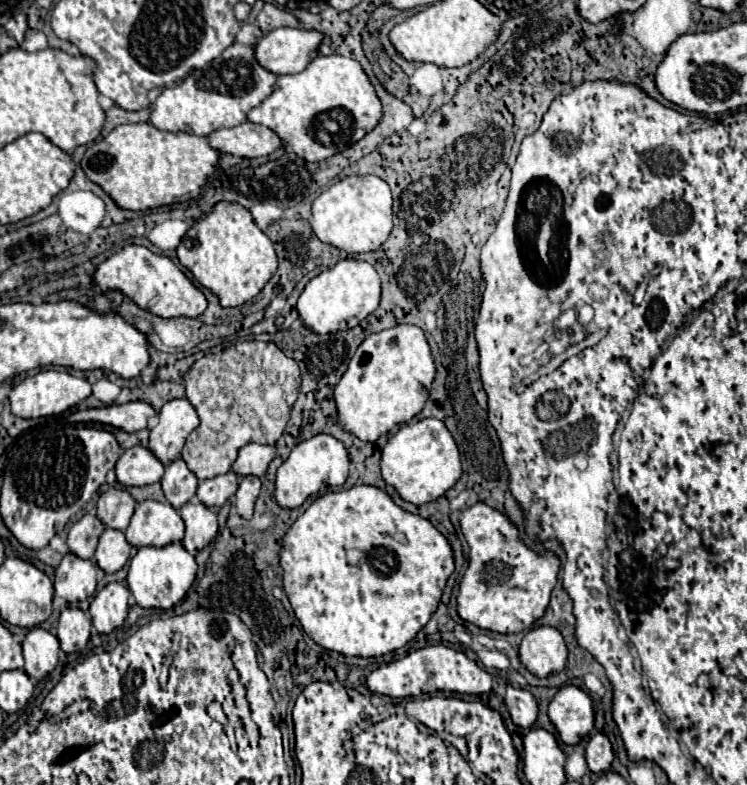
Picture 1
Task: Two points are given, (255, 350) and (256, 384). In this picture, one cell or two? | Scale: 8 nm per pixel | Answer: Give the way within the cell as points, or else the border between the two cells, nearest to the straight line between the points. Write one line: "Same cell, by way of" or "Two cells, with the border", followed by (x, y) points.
Same cell, by way of (258, 367)

